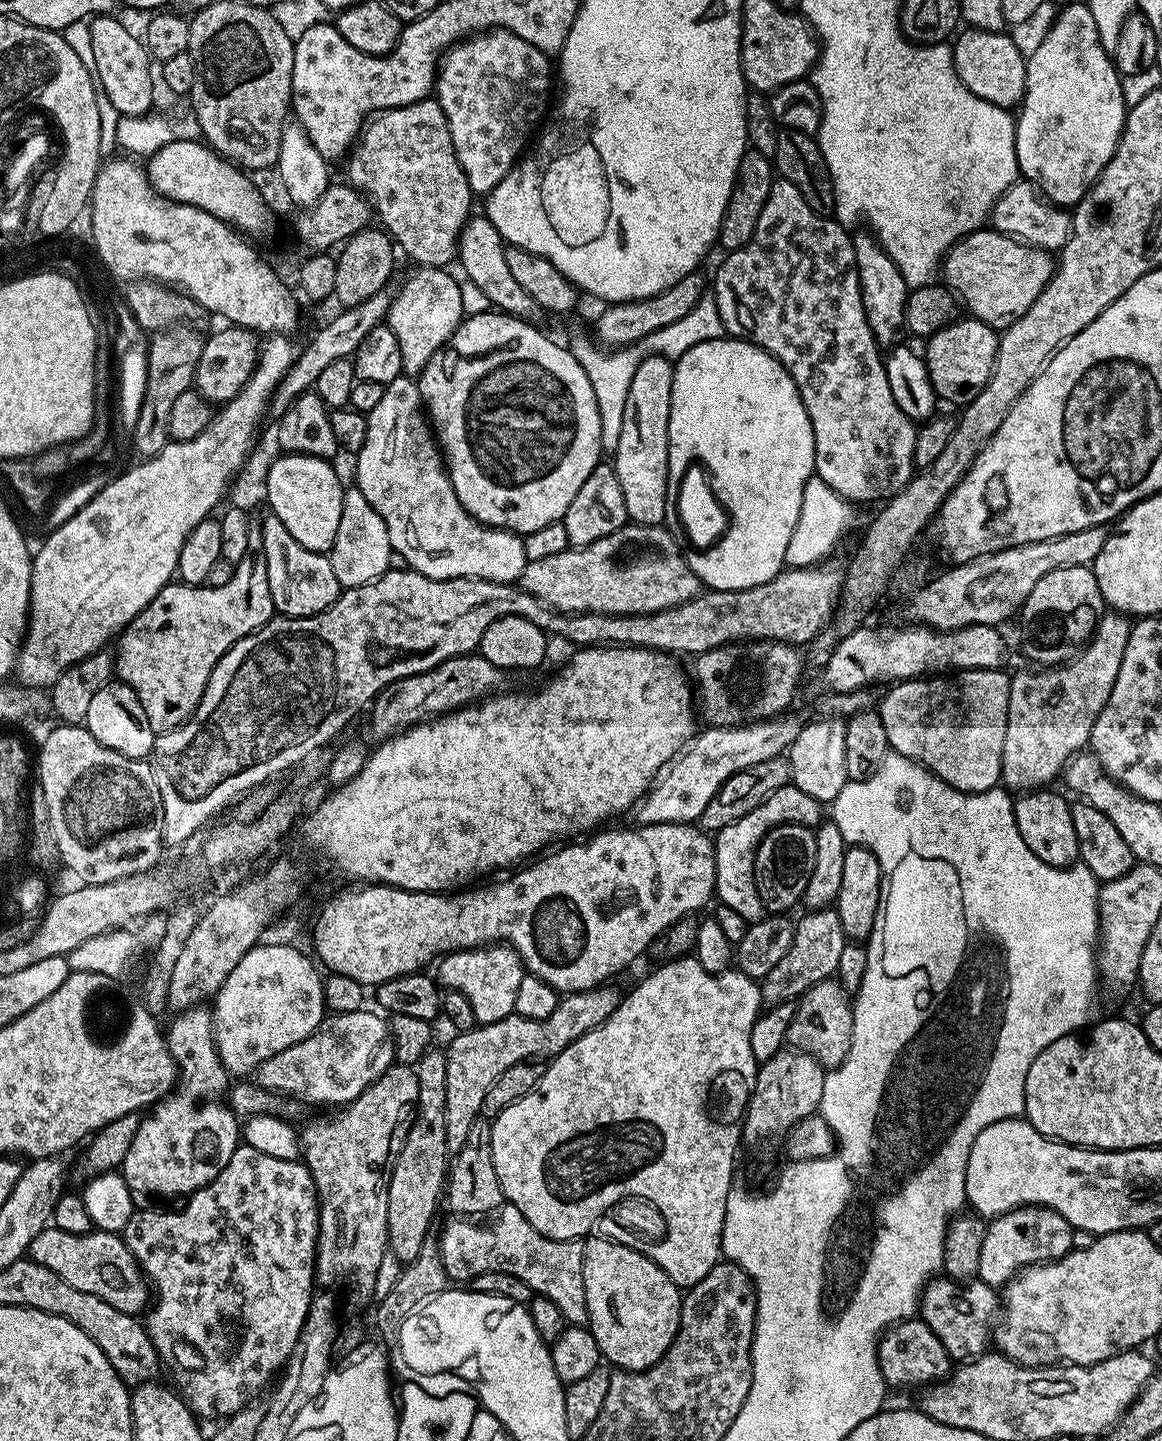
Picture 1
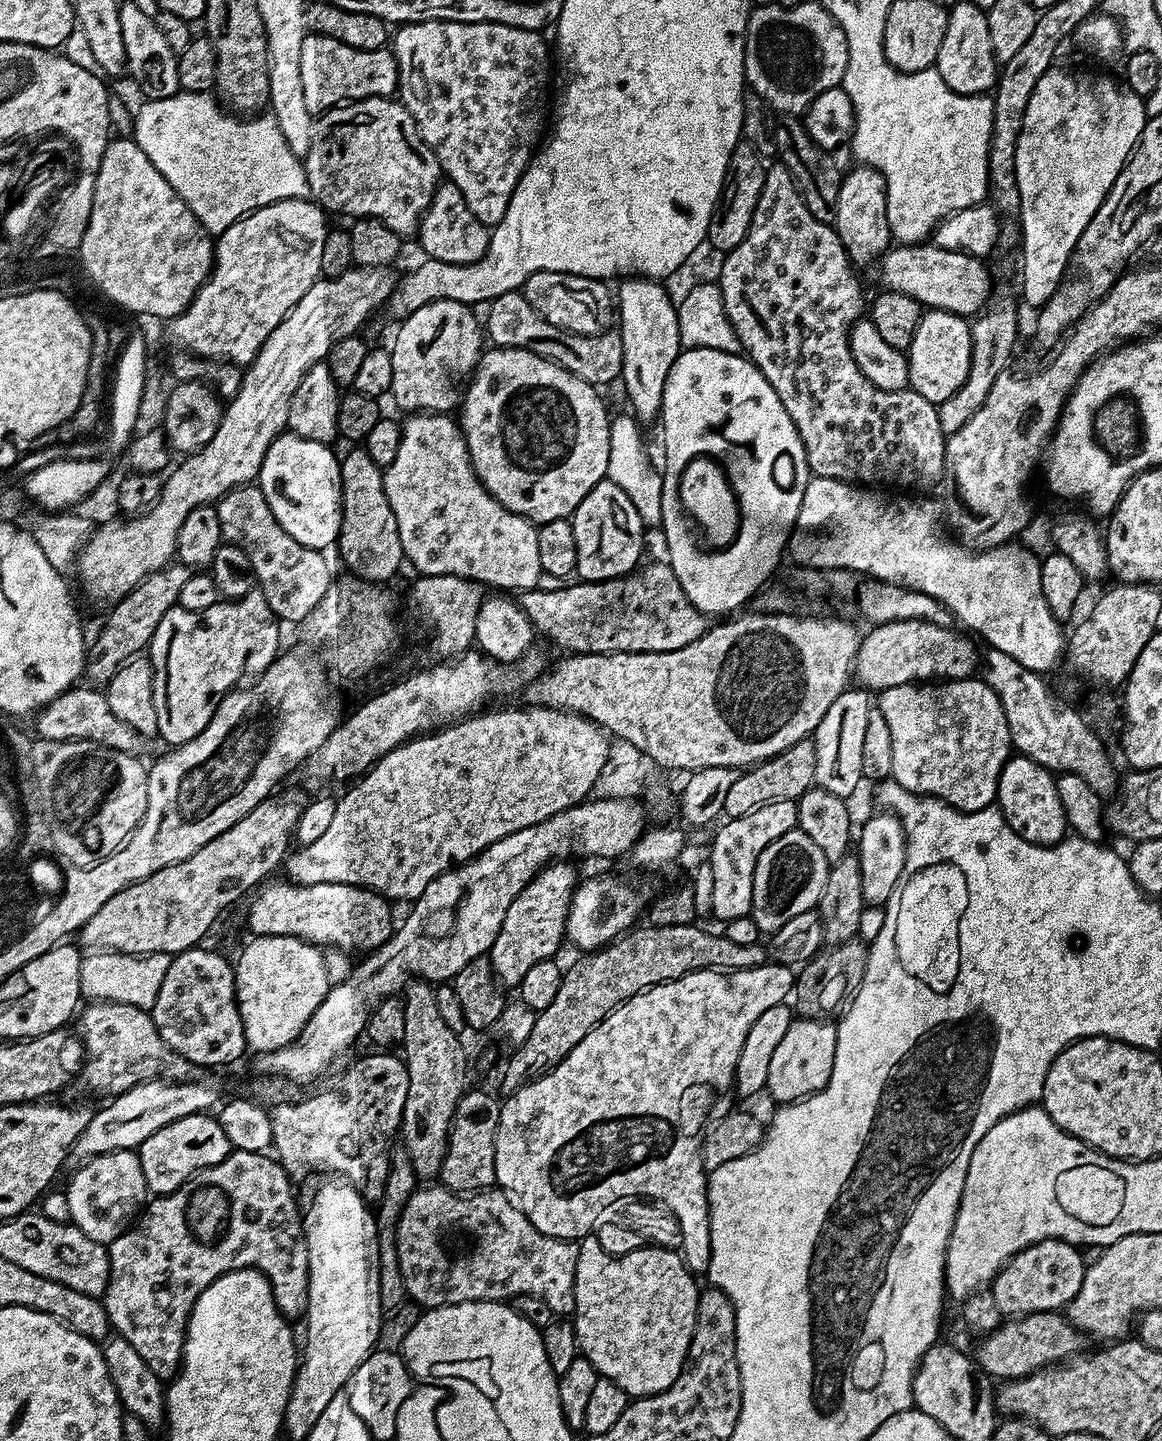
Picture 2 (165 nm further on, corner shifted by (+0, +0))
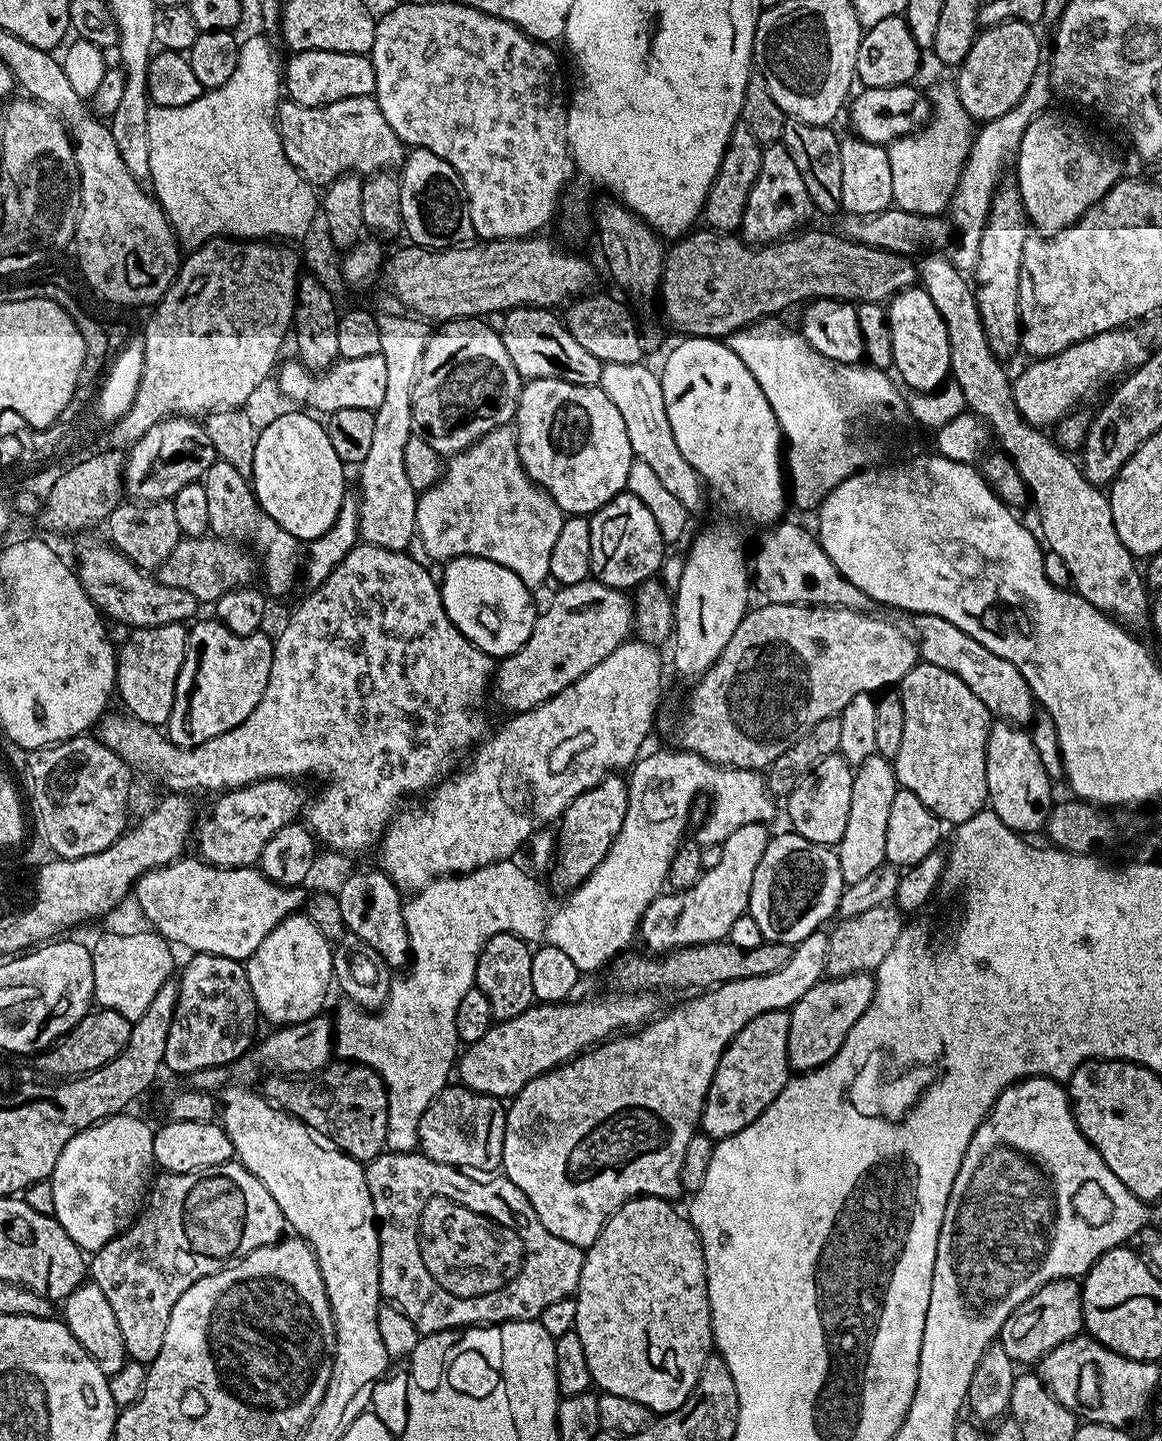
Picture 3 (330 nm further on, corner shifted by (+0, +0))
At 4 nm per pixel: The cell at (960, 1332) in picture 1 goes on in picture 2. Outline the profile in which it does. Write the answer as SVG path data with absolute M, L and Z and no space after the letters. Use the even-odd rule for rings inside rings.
M1035 1312L1029 1316L1005 1319L1000 1327L981 1340L984 1341L974 1351L979 1371L989 1378L1007 1382L1075 1357L1081 1351L1082 1336L1060 1312Z

